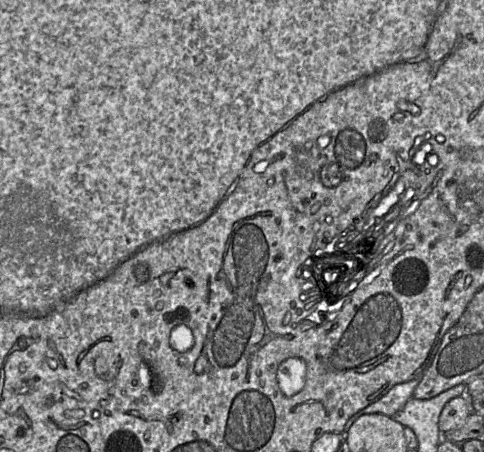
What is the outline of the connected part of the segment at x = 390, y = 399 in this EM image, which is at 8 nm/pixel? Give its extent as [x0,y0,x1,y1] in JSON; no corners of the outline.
[343,379,420,435]

